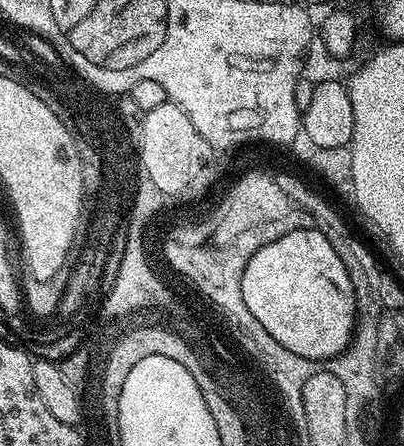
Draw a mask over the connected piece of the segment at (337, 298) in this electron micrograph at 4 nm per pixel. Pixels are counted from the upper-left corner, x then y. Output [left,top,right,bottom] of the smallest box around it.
[243,228,358,358]

